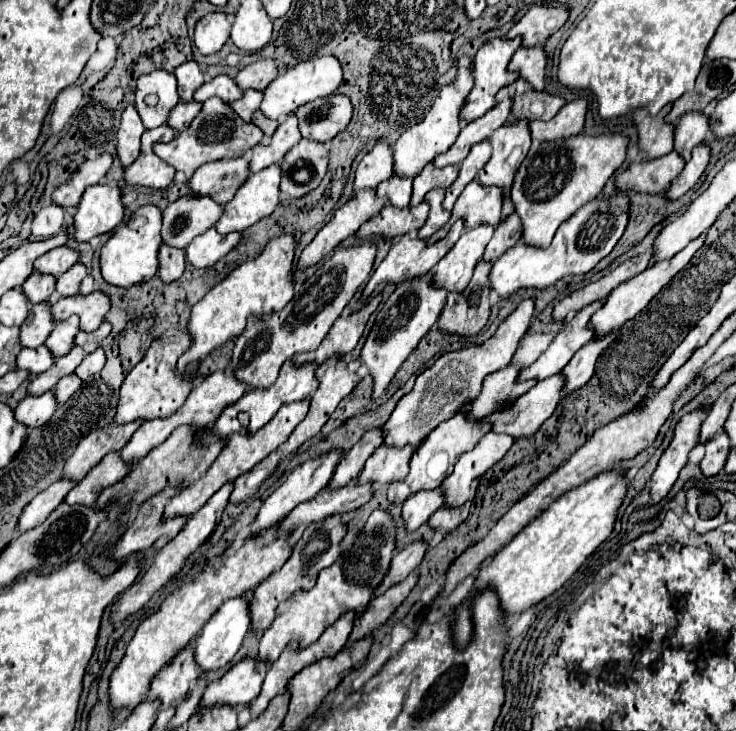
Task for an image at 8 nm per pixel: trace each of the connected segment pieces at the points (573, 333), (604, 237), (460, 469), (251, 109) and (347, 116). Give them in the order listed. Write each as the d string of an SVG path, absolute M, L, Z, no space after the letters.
M594 302L586 308L582 308L572 320L564 322L558 336L552 340L552 344L548 346L546 352L542 352L542 356L526 366L520 376L518 376L518 384L526 382L526 380L544 380L548 376L554 376L558 372L562 372L562 368L570 362L570 358L586 344L594 338L594 334L588 330L588 320L590 316L602 306L604 302Z
M618 192L612 198L602 198L602 194L582 206L572 218L568 218L556 232L552 244L548 248L532 248L526 244L516 244L506 254L502 254L490 270L490 284L498 298L508 298L520 288L536 288L544 290L556 284L562 276L568 274L586 274L590 272L604 256L612 252L616 242L620 240L624 228L628 224L628 196Z
M488 432L470 452L466 452L454 466L454 472L450 476L446 476L446 480L440 484L442 492L444 492L444 506L446 508L458 508L462 506L468 498L470 498L470 486L474 480L480 480L498 460L502 460L502 456L510 450L514 438L512 436L502 436L502 434L494 434Z
M244 90L244 96L240 98L240 100L236 100L234 104L230 104L236 112L238 112L238 116L242 118L242 120L246 120L246 122L250 122L252 120L252 114L260 108L260 104L262 104L262 98L264 98L264 92L260 92L260 90Z
M332 94L304 104L296 110L300 120L300 132L304 138L316 142L328 142L336 134L348 128L352 122L352 102L344 94Z

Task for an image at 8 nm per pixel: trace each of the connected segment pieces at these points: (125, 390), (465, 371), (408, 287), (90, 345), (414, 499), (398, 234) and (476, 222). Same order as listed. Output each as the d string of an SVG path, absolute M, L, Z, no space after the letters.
M166 330L154 342L154 346L148 348L148 352L140 360L140 364L136 364L122 382L118 412L114 416L116 424L166 418L166 416L172 416L184 404L186 396L192 390L192 380L176 374L176 360L182 354L182 348L186 348L186 344L190 344L190 336L186 336L186 332Z
M522 300L520 306L498 326L496 334L490 340L486 340L484 344L478 344L478 346L458 350L458 352L446 352L434 362L434 366L426 368L416 378L414 388L406 396L400 398L396 410L384 424L384 428L382 428L384 444L396 446L396 448L404 448L408 444L418 446L438 424L442 424L444 420L450 420L454 414L458 414L462 410L464 404L474 400L474 396L478 396L478 388L482 386L482 380L488 374L492 374L500 368L506 368L510 364L510 360L516 352L518 340L528 330L532 312L534 312L534 302Z
M426 274L422 278L414 278L414 280L406 280L398 284L392 296L388 298L388 302L382 306L364 342L364 348L360 352L360 360L368 368L374 380L374 388L370 396L372 400L378 400L384 394L390 380L398 372L398 368L408 360L408 356L414 352L414 348L422 340L422 336L438 320L442 306L446 302L446 294L448 294L446 290L434 288L430 282L430 274Z
M102 322L100 328L94 330L94 332L80 332L76 336L76 344L82 344L82 348L86 348L86 352L90 354L100 346L100 342L108 336L110 330L112 330L112 324L110 322Z
M422 490L410 496L402 506L402 520L406 532L418 530L428 518L442 506L442 492L436 490Z
M420 204L418 208L404 208L396 210L392 206L382 208L378 216L374 216L370 222L362 224L362 228L356 232L358 238L372 238L372 236L384 236L390 240L400 240L410 230L418 230L426 222L428 206Z
M472 180L458 196L448 224L442 226L442 230L438 230L428 240L428 244L436 242L438 238L444 238L456 220L464 220L464 230L472 230L482 224L498 226L500 208L502 208L500 202L502 202L502 192L498 192L498 188L482 188L476 180Z

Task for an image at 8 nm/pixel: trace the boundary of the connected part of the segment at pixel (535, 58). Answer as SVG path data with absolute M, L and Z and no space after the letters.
M542 46L518 48L508 64L508 70L518 72L518 78L524 78L534 90L544 90L544 66L546 52Z

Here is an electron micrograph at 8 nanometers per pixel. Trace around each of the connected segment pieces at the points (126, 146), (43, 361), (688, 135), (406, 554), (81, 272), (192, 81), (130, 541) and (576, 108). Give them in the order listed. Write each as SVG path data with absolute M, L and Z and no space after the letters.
M128 106L122 114L122 124L118 130L118 158L124 168L128 168L140 154L140 136L144 134L144 124L134 106Z
M42 344L38 348L22 348L16 364L18 364L18 368L30 370L32 376L38 376L54 364L54 356L52 356L50 348L46 348L46 344Z
M694 112L682 116L682 120L674 128L674 150L688 162L694 146L702 144L708 132L708 120L704 114Z
M412 542L410 546L406 546L402 552L398 552L394 558L392 558L392 564L390 564L390 570L386 572L384 580L380 582L380 586L374 590L372 594L372 600L378 598L382 592L386 592L390 586L402 582L412 570L416 570L424 558L424 552L426 552L426 544L424 542Z
M78 262L74 264L68 272L64 272L58 280L56 280L56 292L60 296L74 296L80 292L80 282L84 280L84 276L88 274L88 268Z
M190 60L186 64L180 64L174 70L174 76L178 78L178 94L184 102L190 102L196 88L204 84L204 72L200 70L198 62L194 62L194 60Z
M166 488L164 492L152 496L150 500L146 500L140 506L134 522L128 526L128 530L122 534L122 538L116 542L116 546L112 550L112 560L122 560L134 552L148 550L161 536L172 539L180 532L188 518L176 516L176 518L168 520L162 519L166 500L172 498L174 494L176 494L174 488Z
M578 98L570 104L566 104L552 120L530 122L532 138L538 140L538 142L554 142L554 140L560 140L560 138L580 134L582 126L584 126L586 110L588 110L588 102L584 98Z

